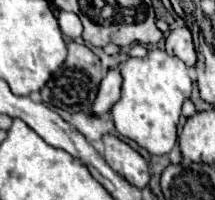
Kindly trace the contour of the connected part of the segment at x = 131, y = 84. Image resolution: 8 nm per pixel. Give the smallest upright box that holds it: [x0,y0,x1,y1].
[110,49,190,154]

